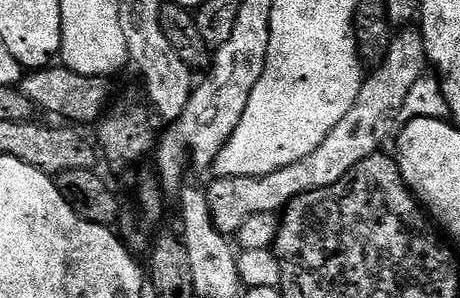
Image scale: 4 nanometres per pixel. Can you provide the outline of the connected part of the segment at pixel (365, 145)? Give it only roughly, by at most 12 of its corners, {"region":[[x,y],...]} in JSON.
{"region":[[397,31],[346,118],[306,158],[215,177],[212,221],[231,237],[377,155],[429,71],[424,36]]}

